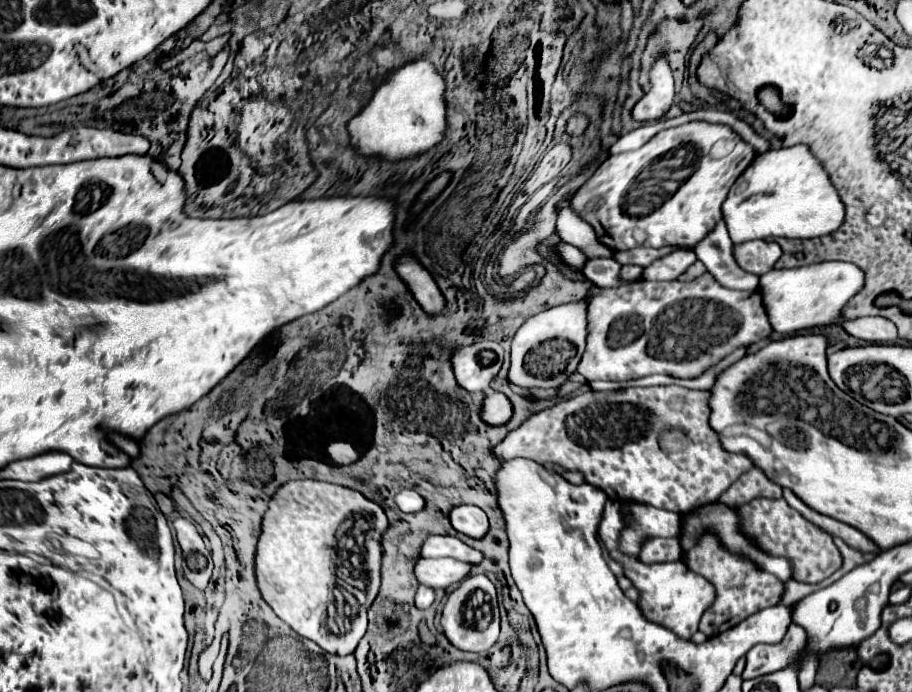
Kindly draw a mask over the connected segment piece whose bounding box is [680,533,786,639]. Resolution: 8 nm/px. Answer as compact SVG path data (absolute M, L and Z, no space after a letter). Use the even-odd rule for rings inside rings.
M706 533L706 537L702 537L702 541L694 545L694 549L686 551L680 561L686 563L694 573L708 579L716 587L716 593L720 597L720 609L708 609L702 615L698 627L708 639L732 629L746 617L766 607L778 605L786 593L784 581L778 581L778 577L766 573L764 569L758 569L758 565L754 565L754 561L746 561L746 557L734 557L734 553L726 553L726 549L722 549L722 541L718 541L714 533Z

